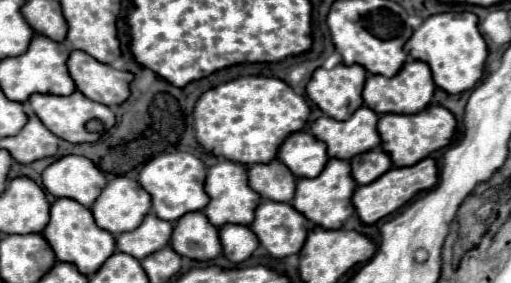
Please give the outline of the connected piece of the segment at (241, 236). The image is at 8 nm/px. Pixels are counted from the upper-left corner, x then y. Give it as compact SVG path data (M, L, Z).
M225 224L219 230L219 236L223 244L223 254L233 264L247 260L253 254L253 250L259 246L255 232L251 232L249 226L243 226L243 224Z

